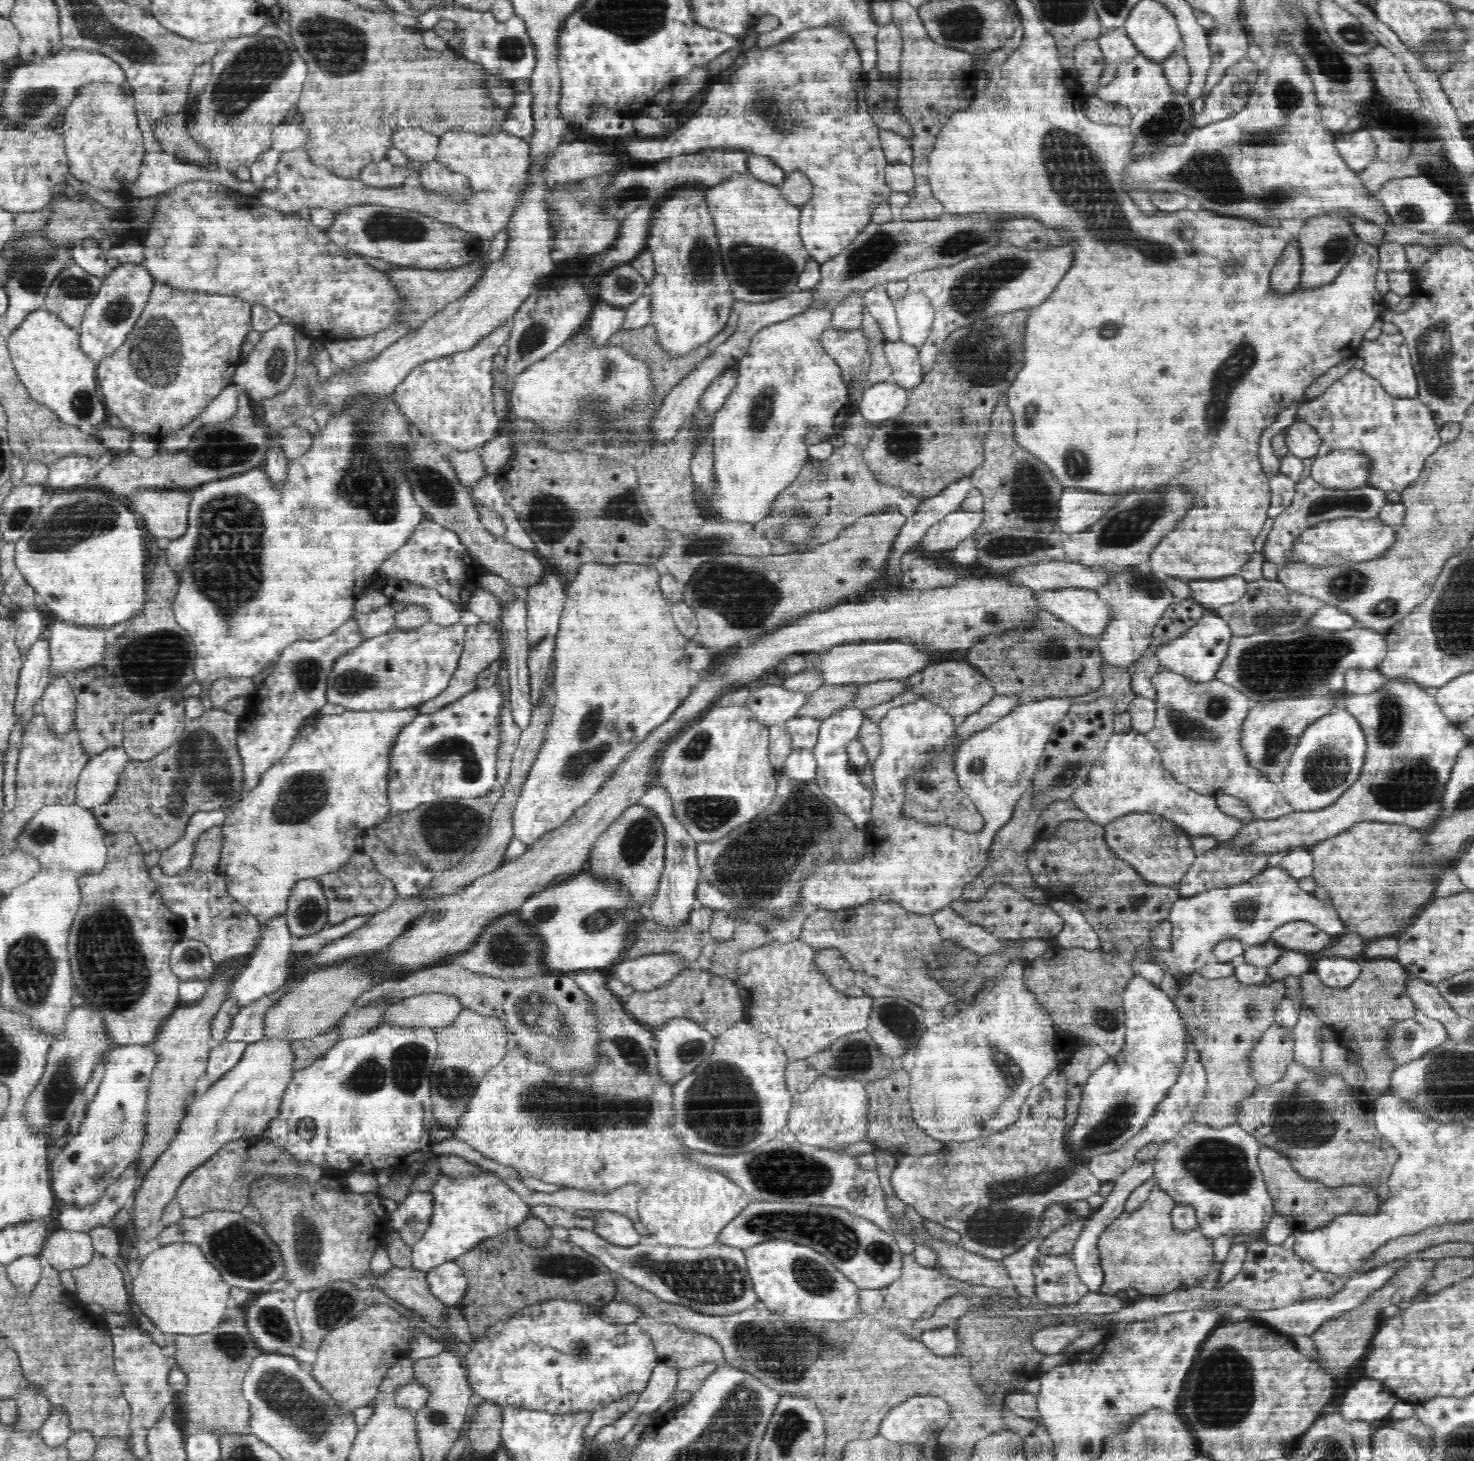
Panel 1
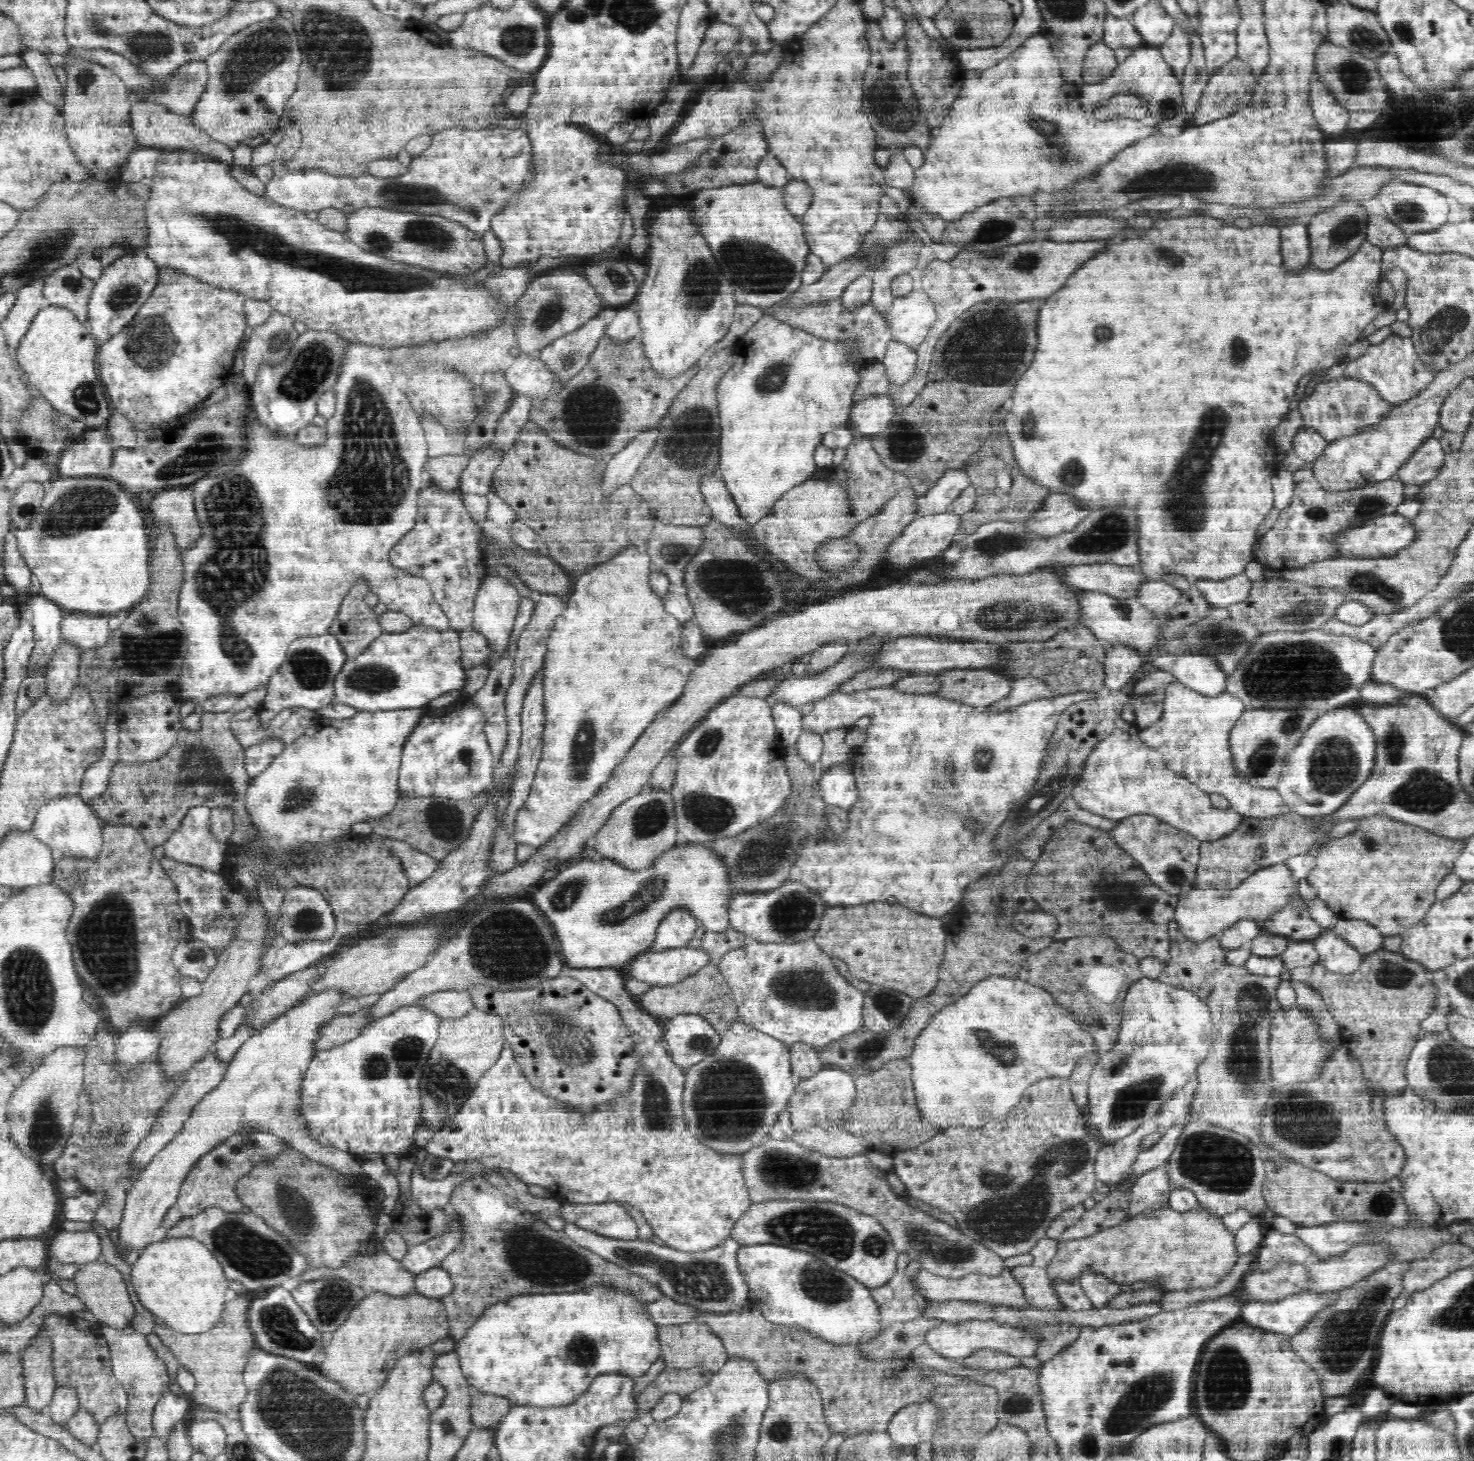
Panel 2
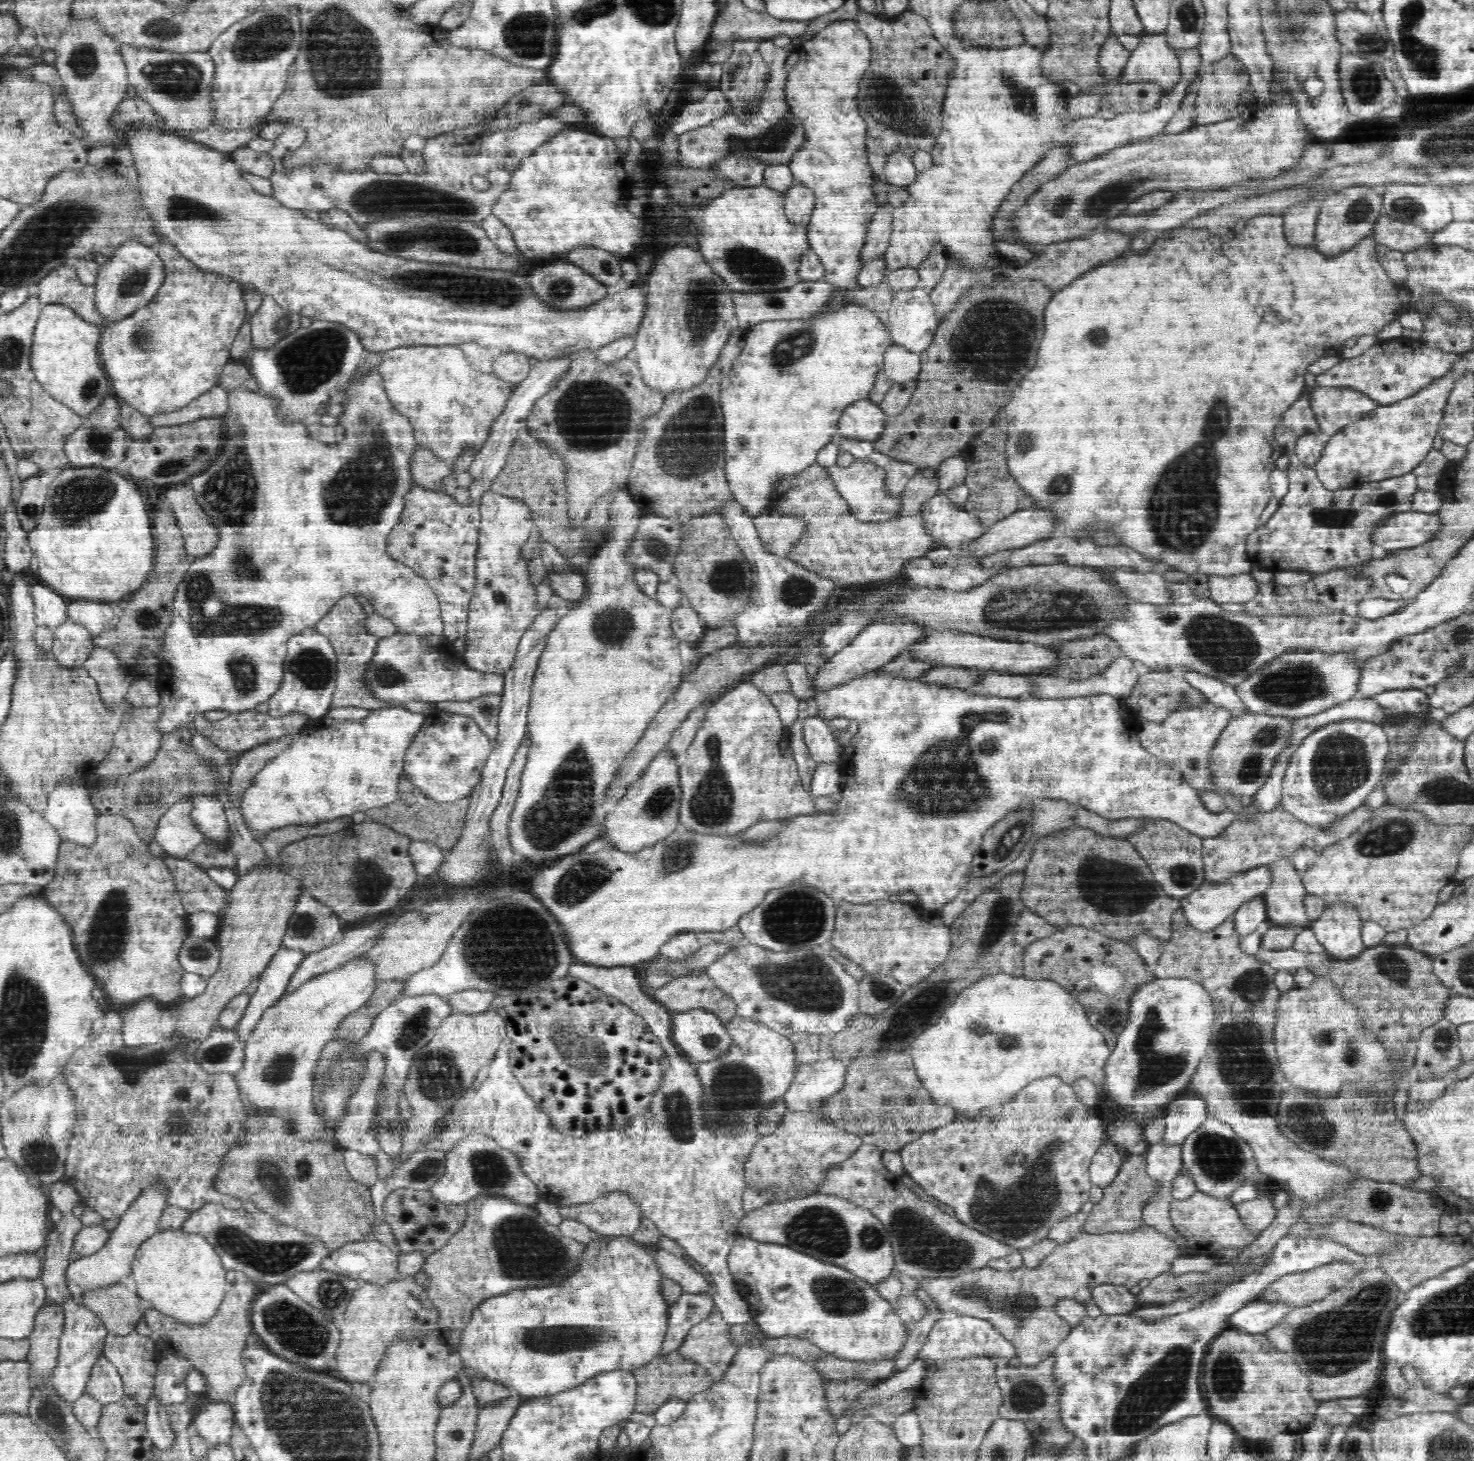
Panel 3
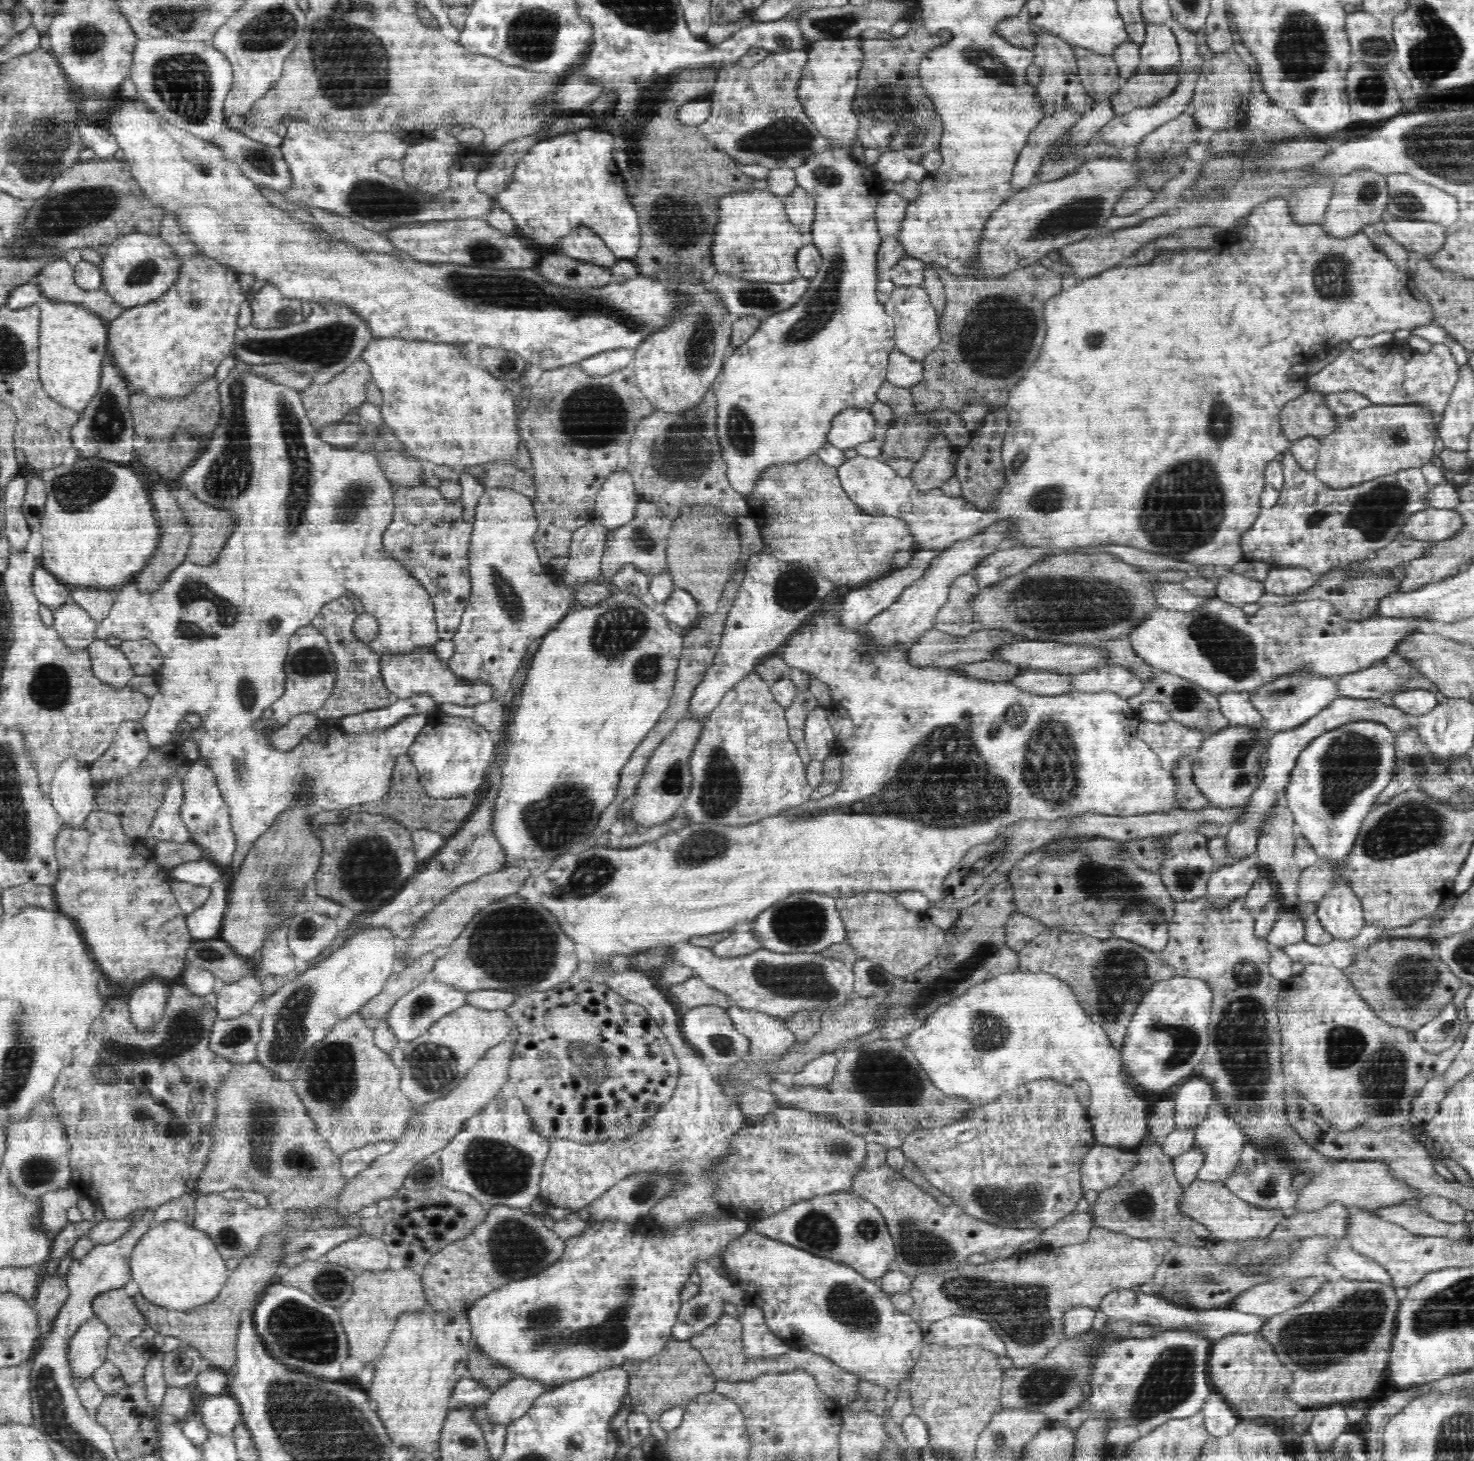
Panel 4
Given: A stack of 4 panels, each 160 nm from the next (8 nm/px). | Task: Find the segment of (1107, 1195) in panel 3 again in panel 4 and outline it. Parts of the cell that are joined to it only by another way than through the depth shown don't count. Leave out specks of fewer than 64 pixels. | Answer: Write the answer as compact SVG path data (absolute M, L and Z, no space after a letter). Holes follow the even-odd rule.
M1150 1147L1148 1150L1137 1148L1140 1158L1140 1166L1136 1166L1132 1172L1128 1172L1114 1186L1099 1193L1094 1203L1095 1226L1112 1228L1118 1232L1126 1232L1130 1237L1138 1239L1161 1239L1164 1242L1171 1240L1182 1245L1205 1247L1212 1236L1212 1225L1196 1220L1181 1209L1185 1188L1177 1181L1172 1159L1158 1147Z

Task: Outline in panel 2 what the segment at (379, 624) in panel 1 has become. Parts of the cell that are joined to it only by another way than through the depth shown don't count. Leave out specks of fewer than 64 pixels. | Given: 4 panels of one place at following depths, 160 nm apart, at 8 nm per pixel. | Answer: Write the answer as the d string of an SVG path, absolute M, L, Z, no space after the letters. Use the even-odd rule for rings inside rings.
M362 580L353 586L346 598L342 600L342 604L340 604L340 608L338 608L338 612L333 617L332 624L327 631L340 644L346 661L358 658L383 634L377 624L377 614L365 603L365 597L368 593L368 584Z

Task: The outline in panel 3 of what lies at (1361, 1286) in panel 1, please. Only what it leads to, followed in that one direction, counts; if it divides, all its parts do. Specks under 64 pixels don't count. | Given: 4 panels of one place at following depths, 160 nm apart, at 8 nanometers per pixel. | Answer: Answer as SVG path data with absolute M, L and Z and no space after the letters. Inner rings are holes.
M1252 1300L1228 1316L1228 1320L1225 1321L1226 1328L1253 1335L1265 1333L1272 1326L1276 1326L1288 1310L1284 1305Z

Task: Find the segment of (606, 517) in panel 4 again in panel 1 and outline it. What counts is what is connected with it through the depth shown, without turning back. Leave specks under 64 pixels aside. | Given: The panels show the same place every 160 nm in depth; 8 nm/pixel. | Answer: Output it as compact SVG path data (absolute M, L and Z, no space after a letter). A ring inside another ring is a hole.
M588 563L581 564L576 576L570 580L568 590L565 591L565 604L559 619L559 632L555 637L554 657L551 665L551 688L552 688L552 711L551 724L548 726L547 736L543 740L541 751L537 755L538 760L532 764L530 772L524 783L524 790L518 799L513 812L513 835L522 842L531 845L547 831L558 828L576 808L586 804L599 790L602 785L612 776L616 767L620 765L632 748L640 744L648 732L656 726L660 726L664 720L668 720L670 714L680 706L680 702L692 691L694 680L686 670L685 649L687 640L680 632L669 611L669 601L664 598L658 586L658 573L653 567L643 567L635 563L625 563L619 566Z

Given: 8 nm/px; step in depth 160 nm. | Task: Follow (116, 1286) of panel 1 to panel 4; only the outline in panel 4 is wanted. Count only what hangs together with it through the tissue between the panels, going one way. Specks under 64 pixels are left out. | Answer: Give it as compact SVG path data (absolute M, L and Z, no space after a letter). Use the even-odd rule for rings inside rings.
M122 1287L98 1295L92 1301L92 1306L95 1316L100 1317L113 1332L113 1336L123 1343L140 1337L149 1327L148 1319Z

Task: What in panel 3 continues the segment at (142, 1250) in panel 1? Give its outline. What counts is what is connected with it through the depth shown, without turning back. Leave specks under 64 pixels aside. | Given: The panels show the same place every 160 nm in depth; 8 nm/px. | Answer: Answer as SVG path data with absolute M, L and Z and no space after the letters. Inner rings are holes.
M208 1202L193 1211L182 1229L204 1236L226 1270L235 1270L238 1275L246 1273L258 1282L269 1285L284 1283L304 1270L320 1268L321 1262L331 1252L328 1242L303 1229L284 1224L274 1214L261 1209L259 1212L247 1212L243 1208L232 1209L222 1203Z

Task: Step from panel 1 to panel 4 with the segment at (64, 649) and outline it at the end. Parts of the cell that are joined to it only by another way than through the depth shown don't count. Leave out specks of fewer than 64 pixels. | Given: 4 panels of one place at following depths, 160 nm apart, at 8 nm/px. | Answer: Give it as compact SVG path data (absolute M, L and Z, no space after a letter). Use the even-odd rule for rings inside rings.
M121 585L113 588L96 588L95 586L74 586L71 600L75 600L80 606L87 609L96 621L106 616L113 601L118 596Z

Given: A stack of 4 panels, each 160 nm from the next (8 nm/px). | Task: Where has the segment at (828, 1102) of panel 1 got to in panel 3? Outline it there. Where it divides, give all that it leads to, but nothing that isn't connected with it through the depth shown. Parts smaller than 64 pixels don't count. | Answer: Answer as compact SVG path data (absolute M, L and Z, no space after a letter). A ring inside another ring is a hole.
M835 1057L798 1064L788 1088L782 1094L786 1108L794 1112L818 1112L822 1100L840 1089L844 1082L845 1066L845 1061Z

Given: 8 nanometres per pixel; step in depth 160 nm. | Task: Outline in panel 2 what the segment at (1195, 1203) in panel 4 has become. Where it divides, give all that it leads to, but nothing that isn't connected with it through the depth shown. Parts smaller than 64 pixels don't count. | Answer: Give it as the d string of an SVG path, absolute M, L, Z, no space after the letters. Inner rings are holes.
M1199 1205L1197 1210L1186 1212L1168 1206L1155 1215L1132 1217L1124 1224L1107 1228L1094 1235L1062 1241L1056 1256L1046 1268L1046 1277L1054 1286L1056 1283L1078 1283L1086 1274L1102 1275L1119 1285L1132 1285L1139 1280L1150 1282L1159 1277L1161 1281L1157 1285L1163 1285L1171 1291L1216 1284L1240 1256L1236 1235L1226 1228L1223 1217L1203 1205ZM1004 1268L1002 1272L989 1274L972 1272L958 1279L936 1276L921 1270L917 1276L917 1284L921 1288L919 1293L924 1296L927 1302L968 1303L968 1306L984 1306L985 1310L990 1310L993 1314L1000 1310L1024 1312L1032 1308L1023 1285L1008 1268ZM1026 1316L1018 1317L1008 1326L1032 1337L1032 1355L1042 1363L1050 1360L1072 1340L1076 1340L1079 1330L1079 1325L1068 1320L1032 1320Z

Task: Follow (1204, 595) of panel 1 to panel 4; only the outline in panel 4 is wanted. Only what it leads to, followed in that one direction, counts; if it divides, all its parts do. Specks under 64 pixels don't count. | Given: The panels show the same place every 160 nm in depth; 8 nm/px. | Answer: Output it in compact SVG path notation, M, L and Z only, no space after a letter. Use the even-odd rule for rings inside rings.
M1228 574L1220 579L1215 596L1242 608L1251 602L1258 603L1264 593L1264 585L1259 580Z

